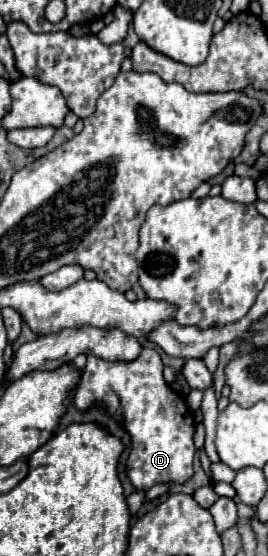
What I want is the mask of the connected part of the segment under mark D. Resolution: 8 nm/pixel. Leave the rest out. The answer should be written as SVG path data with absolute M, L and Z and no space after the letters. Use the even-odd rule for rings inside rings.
M142 349L134 361L104 361L90 355L74 389L74 405L86 409L94 401L108 405L108 413L124 423L132 437L132 453L128 457L128 477L136 489L150 489L164 481L184 483L192 477L192 443L194 413L188 411L184 397L174 391L162 377L162 359L154 349Z

